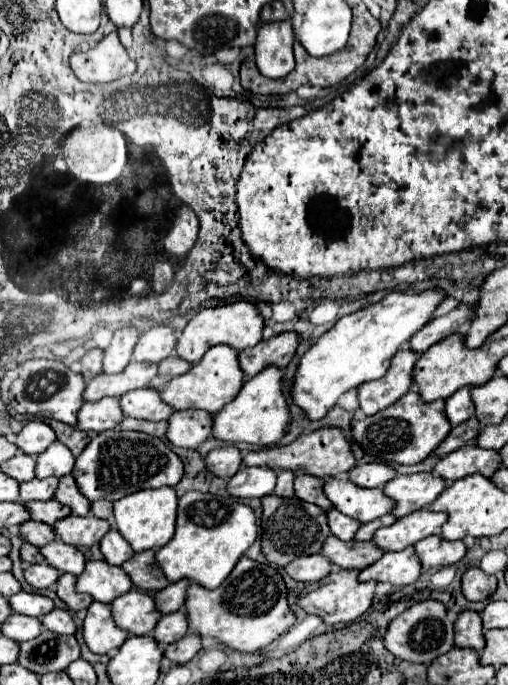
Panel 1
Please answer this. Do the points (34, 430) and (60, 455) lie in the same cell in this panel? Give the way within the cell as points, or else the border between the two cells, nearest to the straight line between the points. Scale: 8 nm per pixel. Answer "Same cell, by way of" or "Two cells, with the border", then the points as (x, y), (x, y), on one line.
Two cells, with the border (36, 456), (43, 453), (56, 440)

